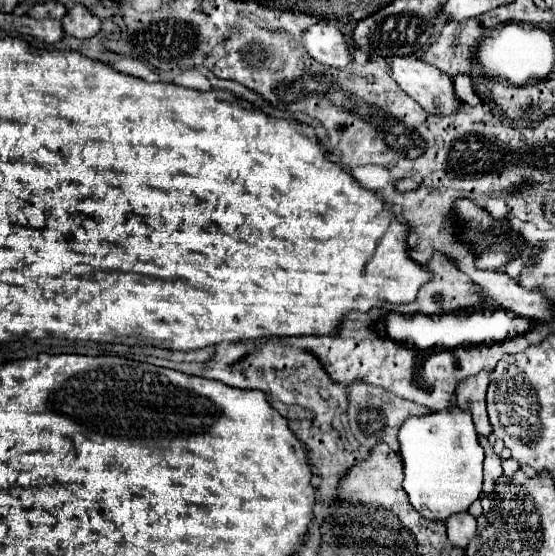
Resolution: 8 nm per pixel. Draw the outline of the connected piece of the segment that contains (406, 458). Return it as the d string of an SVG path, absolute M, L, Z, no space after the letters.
M446 407L422 417L410 417L398 431L398 443L404 463L404 491L424 519L446 521L454 513L468 511L482 495L484 449L478 443L468 409Z

